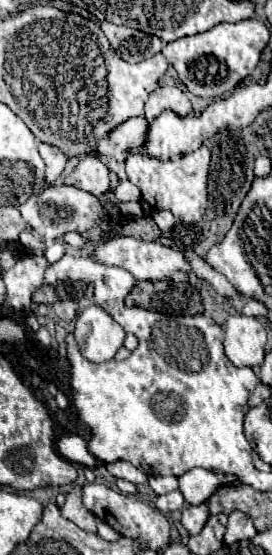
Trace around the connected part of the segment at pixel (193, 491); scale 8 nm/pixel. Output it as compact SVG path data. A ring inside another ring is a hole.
M193 468L187 474L179 476L179 488L185 500L193 506L209 500L221 486L243 486L243 484L233 474L221 474L205 468Z

